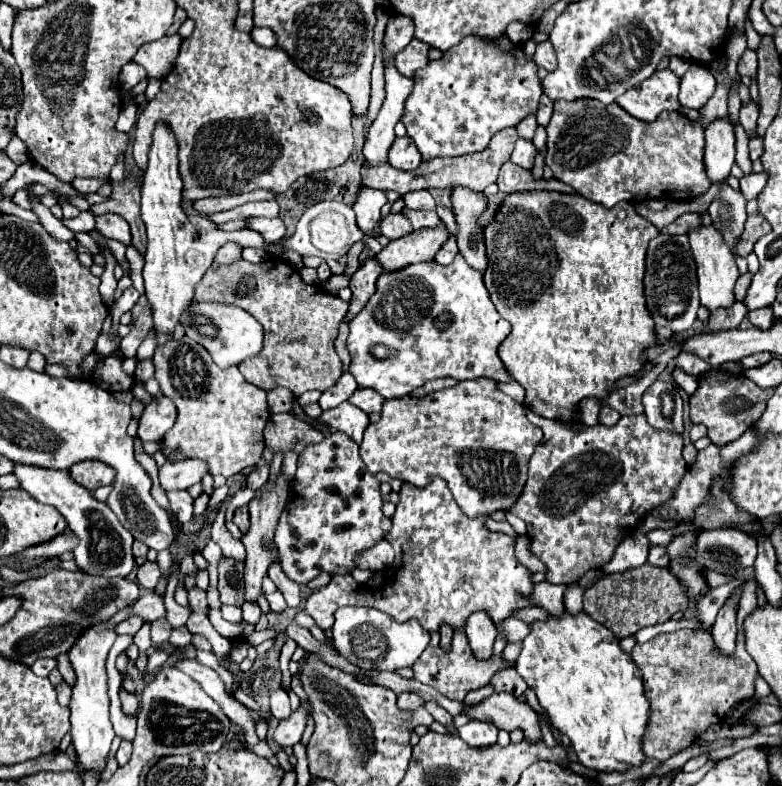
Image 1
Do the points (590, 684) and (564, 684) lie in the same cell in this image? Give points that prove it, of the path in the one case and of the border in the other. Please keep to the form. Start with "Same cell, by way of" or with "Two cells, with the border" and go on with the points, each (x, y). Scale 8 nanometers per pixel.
Same cell, by way of (579, 679)

